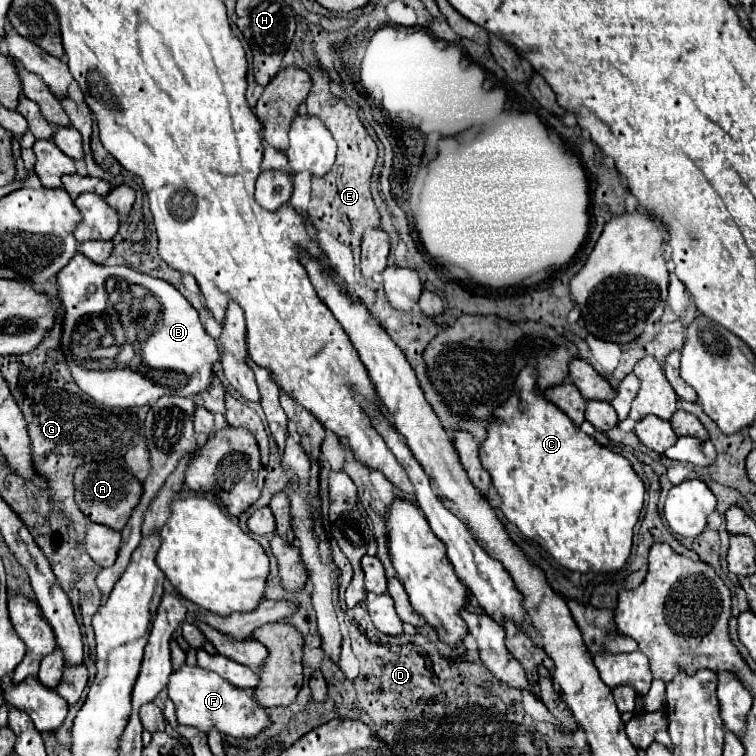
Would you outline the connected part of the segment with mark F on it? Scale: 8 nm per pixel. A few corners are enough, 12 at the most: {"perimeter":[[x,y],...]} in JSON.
{"perimeter":[[215,672],[169,676],[177,720],[255,738],[269,728],[255,694]]}

